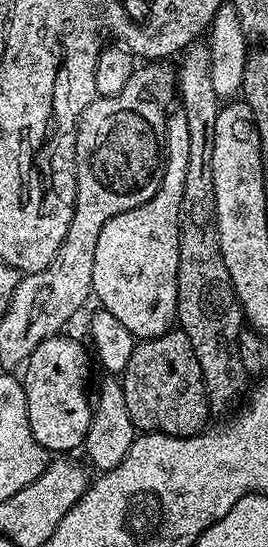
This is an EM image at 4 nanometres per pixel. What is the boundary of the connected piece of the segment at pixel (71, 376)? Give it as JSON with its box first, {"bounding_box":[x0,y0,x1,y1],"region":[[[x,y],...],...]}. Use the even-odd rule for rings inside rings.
{"bounding_box":[22,336,92,455],"region":[[[64,336],[47,337],[38,343],[22,369],[30,431],[52,455],[68,455],[71,449],[79,450],[92,418],[90,393],[88,397],[89,350],[87,353],[74,338]]]}

